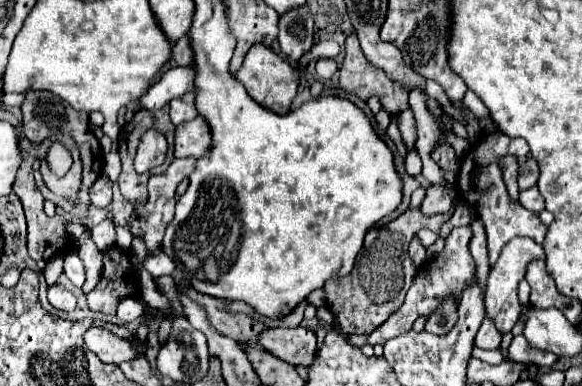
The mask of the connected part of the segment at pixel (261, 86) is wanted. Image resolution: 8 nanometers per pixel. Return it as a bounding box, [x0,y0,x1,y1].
[236,44,298,114]

